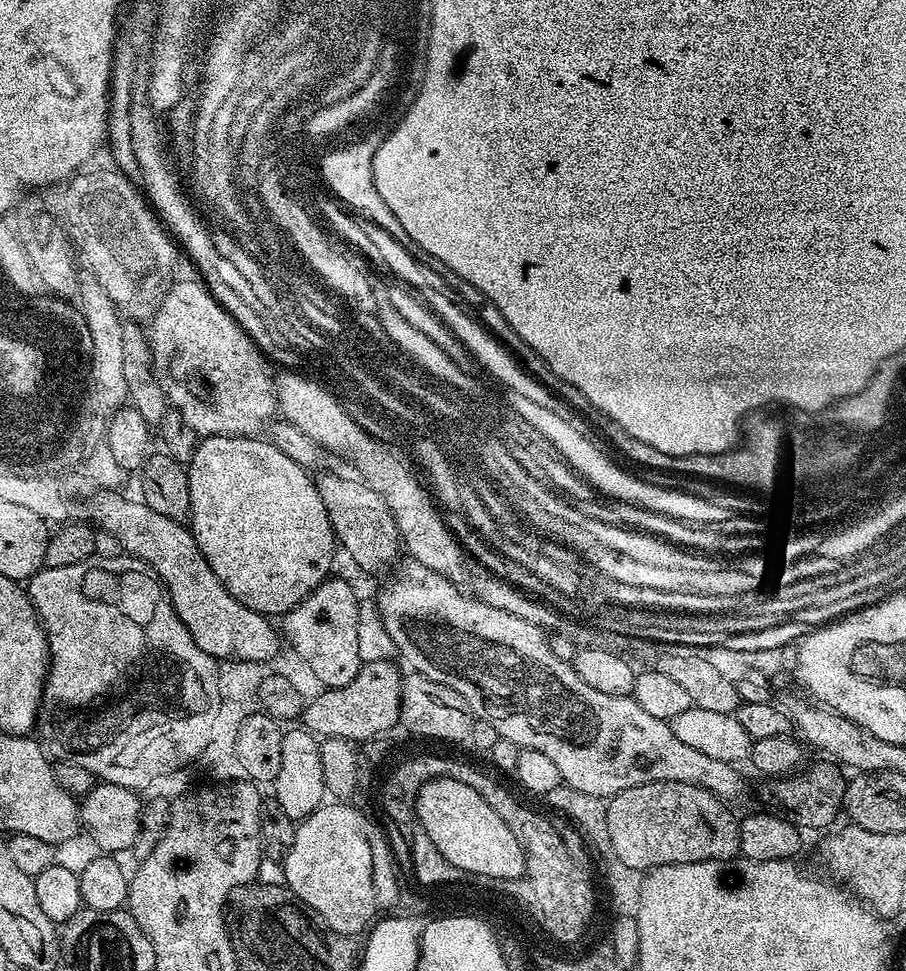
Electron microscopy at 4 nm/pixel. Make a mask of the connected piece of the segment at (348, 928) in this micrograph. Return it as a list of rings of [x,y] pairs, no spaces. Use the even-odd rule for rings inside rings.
[[[325,802],[319,808],[314,809],[305,820],[299,821],[294,834],[294,846],[290,846],[287,856],[284,857],[282,863],[285,870],[285,885],[296,895],[302,902],[306,902],[306,906],[310,906],[314,911],[326,921],[331,928],[338,930],[338,934],[343,936],[359,937],[365,931],[364,920],[368,920],[368,916],[372,916],[375,908],[384,908],[384,904],[388,904],[388,900],[392,900],[392,868],[388,868],[388,852],[384,852],[384,843],[388,837],[385,829],[375,824],[368,816],[363,816],[356,808],[351,808],[348,802]]]

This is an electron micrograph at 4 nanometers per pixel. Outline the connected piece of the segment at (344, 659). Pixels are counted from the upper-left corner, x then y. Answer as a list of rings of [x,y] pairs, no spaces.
[[[329,578],[327,580],[323,580],[320,585],[313,590],[306,598],[302,598],[302,602],[298,602],[298,606],[294,606],[294,610],[290,610],[288,615],[283,617],[282,624],[284,624],[284,632],[283,635],[286,637],[288,635],[288,640],[292,643],[292,648],[297,652],[298,655],[301,656],[302,659],[305,660],[306,663],[312,667],[312,672],[317,676],[318,679],[321,680],[321,685],[324,688],[341,688],[342,686],[346,686],[350,682],[354,682],[354,678],[360,672],[361,660],[358,654],[358,612],[359,612],[359,604],[360,600],[358,599],[358,595],[356,596],[356,592],[351,588],[350,585],[347,584],[344,580],[335,580],[335,578]]]

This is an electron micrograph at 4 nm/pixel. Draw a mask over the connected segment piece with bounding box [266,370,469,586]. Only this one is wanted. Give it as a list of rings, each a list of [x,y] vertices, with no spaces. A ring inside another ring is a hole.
[[[292,370],[275,377],[277,409],[281,417],[284,416],[291,424],[268,424],[268,443],[281,450],[291,461],[296,461],[309,470],[329,464],[330,456],[327,450],[350,456],[351,462],[364,472],[362,476],[365,483],[380,494],[387,508],[394,514],[407,555],[459,586],[469,575],[469,555],[449,531],[447,521],[429,489],[416,482],[411,470],[406,466],[401,450],[394,446],[387,448],[378,440],[379,437],[366,431],[360,422],[358,424],[326,387],[308,377],[310,376]]]

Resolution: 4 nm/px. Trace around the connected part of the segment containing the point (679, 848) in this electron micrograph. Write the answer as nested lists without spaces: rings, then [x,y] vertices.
[[[650,782],[642,786],[630,786],[630,790],[622,790],[617,794],[619,800],[616,800],[612,806],[612,813],[609,816],[611,824],[612,841],[616,845],[616,852],[620,853],[624,861],[630,865],[648,865],[658,863],[668,863],[668,860],[684,860],[686,862],[702,862],[703,860],[734,860],[740,856],[740,826],[737,813],[732,813],[727,803],[720,800],[710,790],[702,786],[694,786],[686,782]]]

